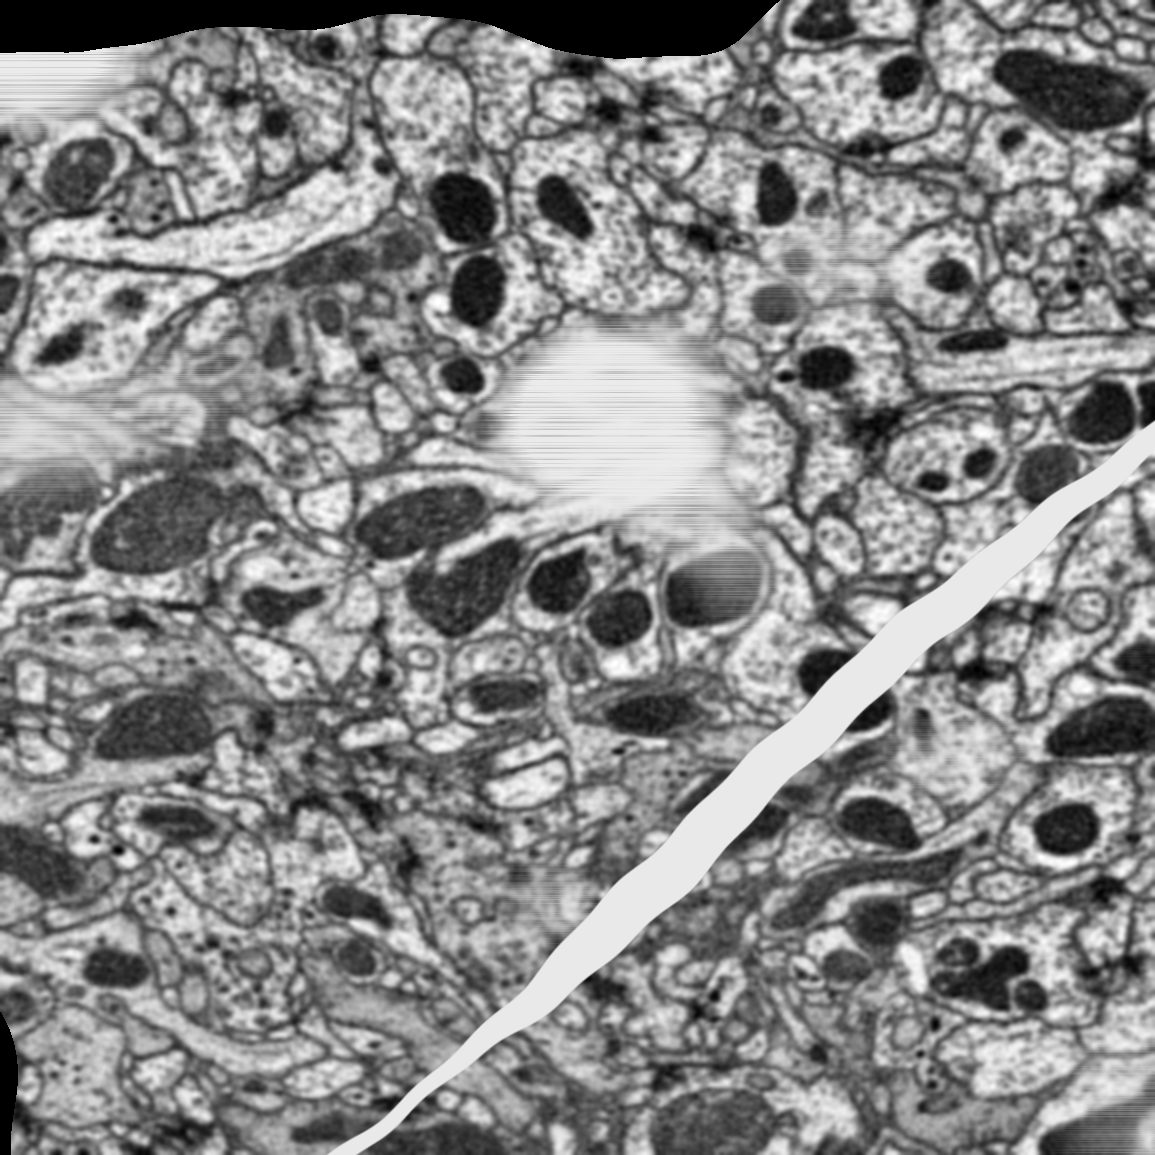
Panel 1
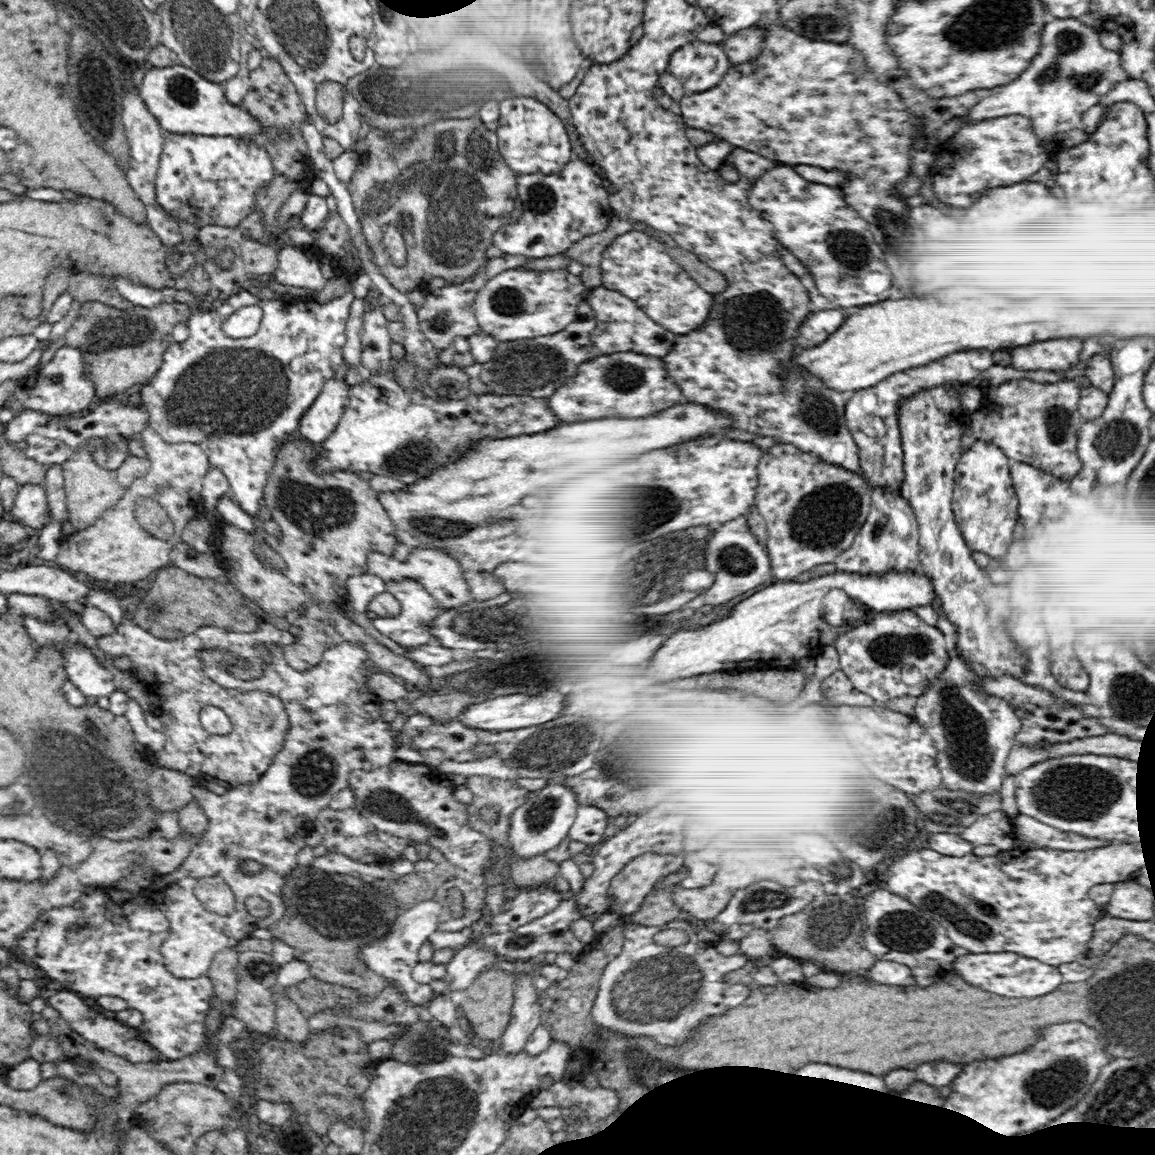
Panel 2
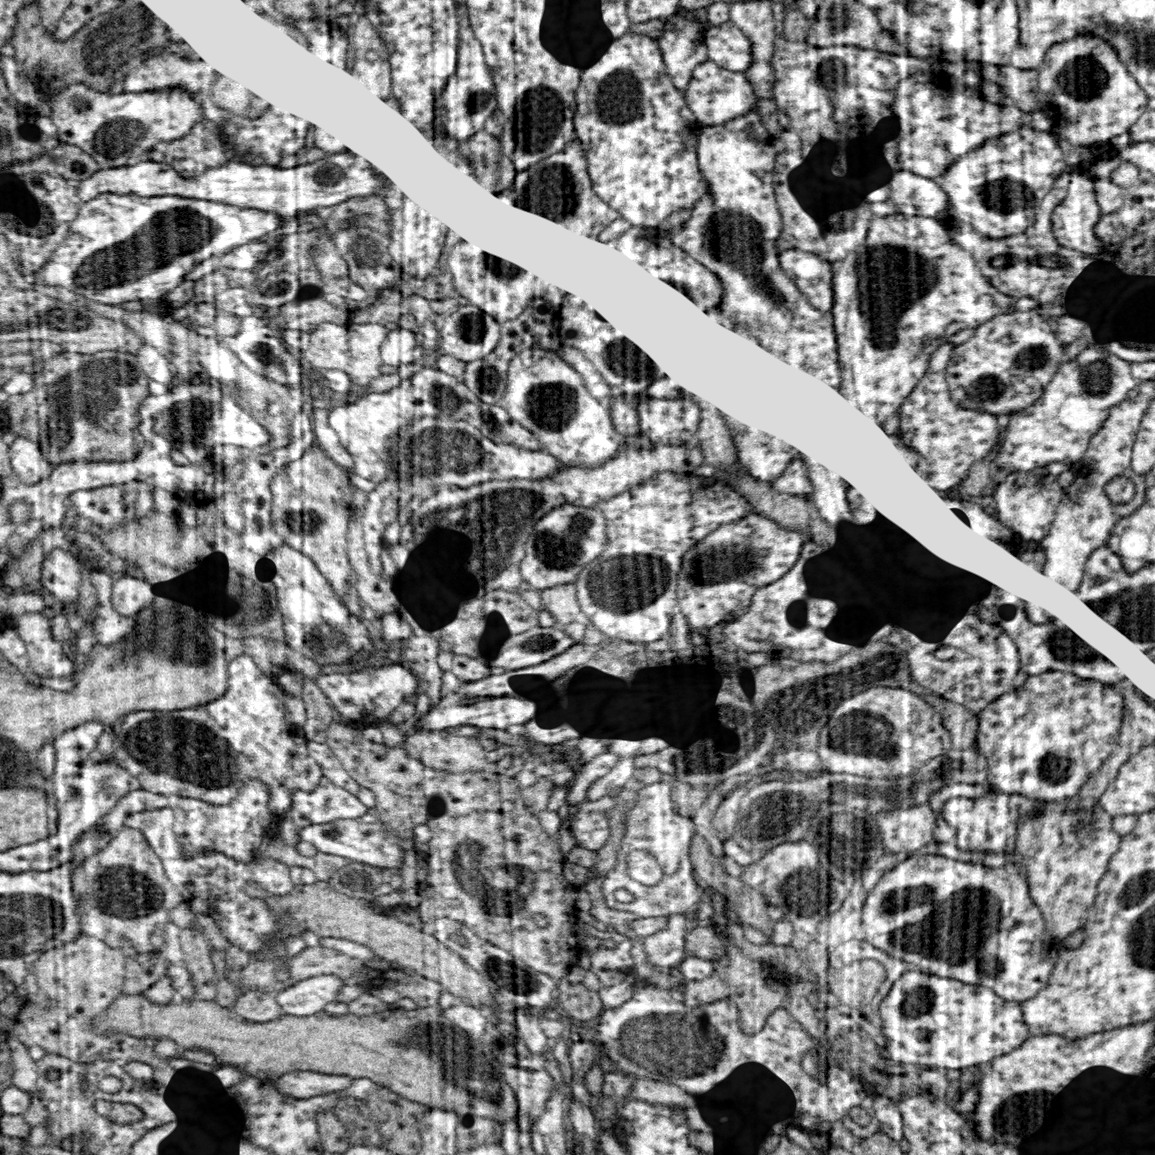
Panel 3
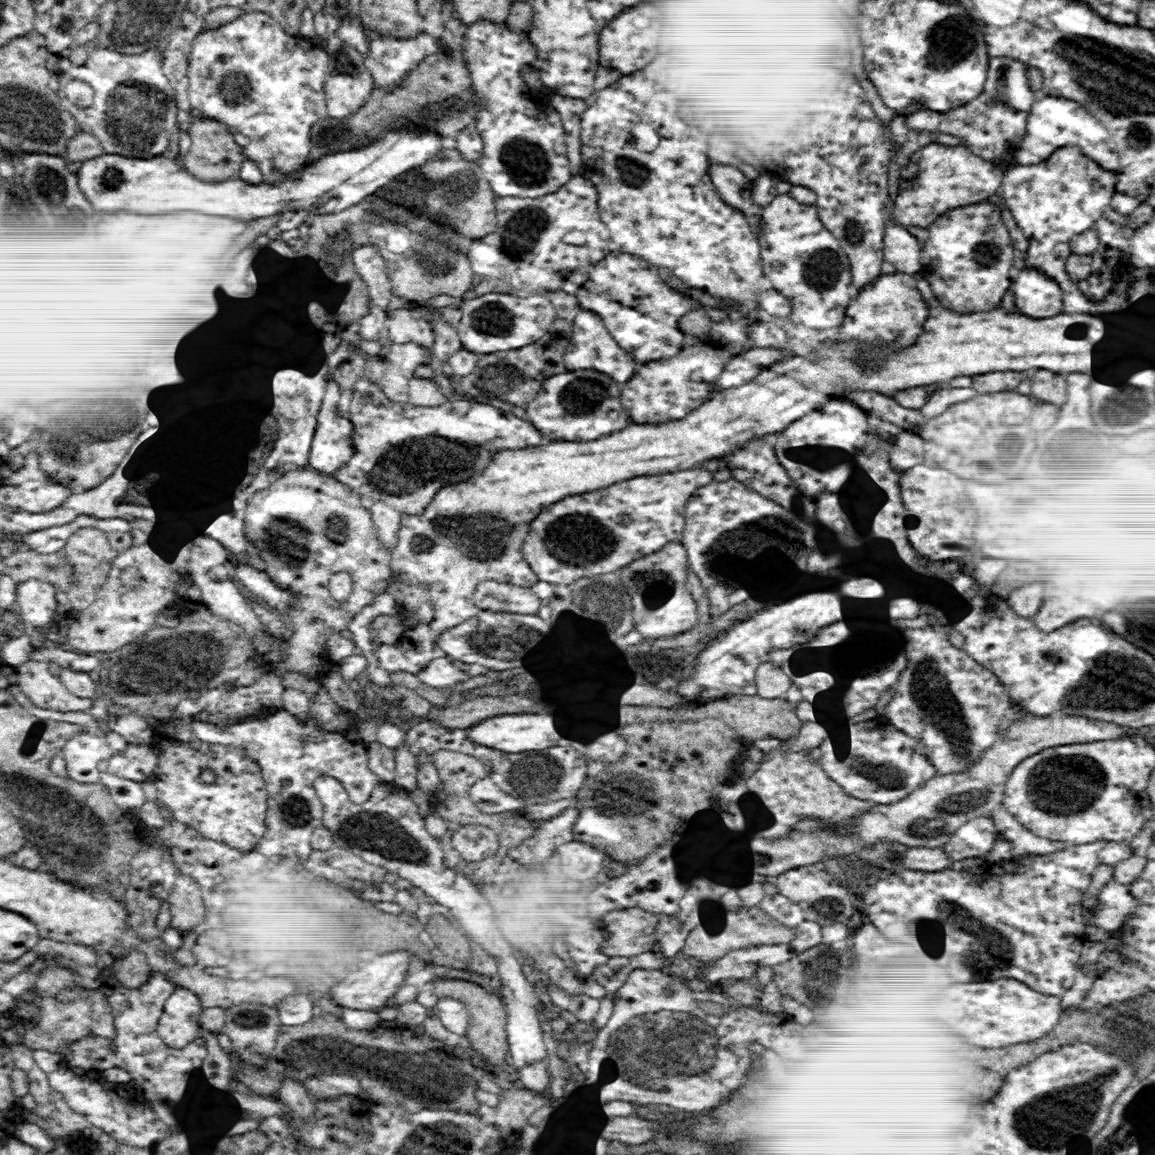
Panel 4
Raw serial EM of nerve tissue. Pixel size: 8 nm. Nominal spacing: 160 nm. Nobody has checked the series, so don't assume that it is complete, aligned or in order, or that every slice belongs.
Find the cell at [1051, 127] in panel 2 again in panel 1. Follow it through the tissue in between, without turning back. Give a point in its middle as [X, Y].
[947, 145]

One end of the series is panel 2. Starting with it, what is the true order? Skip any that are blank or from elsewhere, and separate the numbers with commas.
2, 4, 1, 3

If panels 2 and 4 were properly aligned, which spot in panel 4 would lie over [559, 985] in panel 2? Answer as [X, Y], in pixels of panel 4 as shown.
[562, 1030]

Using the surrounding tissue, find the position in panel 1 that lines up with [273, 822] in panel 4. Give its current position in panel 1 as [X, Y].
[273, 888]

